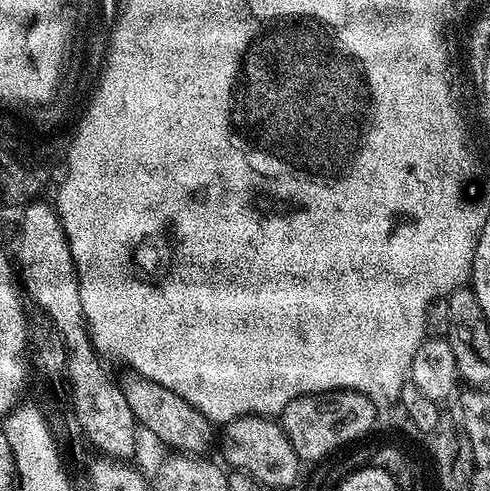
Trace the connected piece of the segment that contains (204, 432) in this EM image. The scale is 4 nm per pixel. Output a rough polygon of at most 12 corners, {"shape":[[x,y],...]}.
{"shape":[[144,378],[124,385],[138,425],[177,454],[201,458],[215,425]]}

